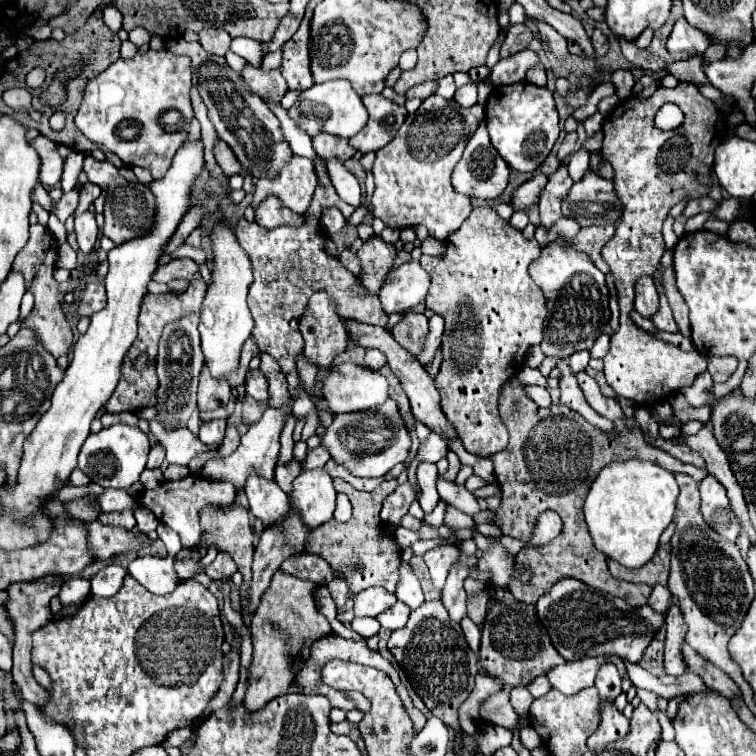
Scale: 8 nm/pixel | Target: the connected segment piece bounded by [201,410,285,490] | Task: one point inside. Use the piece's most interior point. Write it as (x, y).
(258, 452)

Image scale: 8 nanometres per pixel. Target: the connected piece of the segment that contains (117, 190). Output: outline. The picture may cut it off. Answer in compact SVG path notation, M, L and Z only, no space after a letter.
M85 156L85 174L87 180L93 184L99 184L101 188L107 186L107 198L105 198L105 224L103 224L103 234L107 238L111 238L115 244L123 244L129 242L131 238L143 236L151 232L151 226L155 224L155 198L151 194L151 190L147 190L147 186L139 184L139 182L127 182L125 178L121 178L117 174L117 168L103 160L97 162L93 156Z

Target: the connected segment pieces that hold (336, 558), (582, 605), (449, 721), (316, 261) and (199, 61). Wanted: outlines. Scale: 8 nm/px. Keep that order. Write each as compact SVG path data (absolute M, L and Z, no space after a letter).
M335 478L333 486L337 492L345 492L353 504L353 516L347 522L331 520L331 532L319 532L315 528L305 538L305 552L317 554L329 562L333 568L335 578L343 578L349 586L351 594L357 594L369 586L383 586L387 592L395 592L395 584L399 580L399 562L401 562L401 548L397 548L393 534L381 522L379 510L383 500L397 488L397 478L381 482L375 490L363 492L355 490L345 480Z
M559 580L537 602L537 614L553 646L565 660L581 660L585 656L615 654L629 662L639 662L643 650L653 640L665 616L653 612L649 606L633 608L621 598L593 592L579 580Z
M425 602L421 608L411 612L411 618L405 628L395 630L387 642L387 650L395 656L397 664L405 670L411 686L421 696L429 712L441 718L447 726L459 732L457 708L467 700L475 688L477 654L467 646L461 626L451 622L443 604Z
M317 182L315 194L311 198L311 206L307 208L307 222L299 228L275 228L275 230L267 230L263 226L259 226L257 222L249 222L243 216L237 220L235 224L235 234L241 242L241 246L247 250L251 262L253 262L253 276L255 282L249 288L249 310L253 314L255 320L255 328L251 332L259 352L271 354L277 364L281 366L289 390L295 390L295 402L293 402L293 412L307 412L307 422L303 428L303 440L307 440L309 436L313 436L319 428L319 420L315 414L315 404L307 398L307 394L303 394L303 390L299 390L299 374L295 374L295 354L299 354L303 350L303 338L299 332L291 330L289 320L291 318L299 318L305 308L307 302L311 298L311 294L319 292L319 290L327 290L329 298L333 298L335 302L335 310L341 318L355 318L359 322L369 322L369 324L377 324L377 326L387 326L387 314L381 310L379 298L377 294L367 294L367 290L363 290L363 286L359 286L359 278L355 274L351 274L341 262L339 258L331 258L325 250L327 237L324 233L319 233L319 219L323 208L339 208L345 218L349 218L353 214L353 206L349 206L339 198L333 186L323 186Z
M177 40L169 42L167 50L191 58L193 78L209 110L209 120L213 122L217 136L235 152L241 166L255 178L277 178L279 170L287 164L287 158L291 158L293 152L281 132L281 122L257 94L251 94L251 88L243 82L243 76L233 72L223 56L207 54L199 42Z

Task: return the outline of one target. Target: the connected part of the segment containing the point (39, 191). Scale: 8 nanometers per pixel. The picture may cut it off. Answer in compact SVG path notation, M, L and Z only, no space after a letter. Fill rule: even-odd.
M37 184L35 188L33 188L33 192L31 192L31 198L33 198L33 202L37 202L37 204L41 204L45 210L49 210L51 212L51 206L53 206L53 200L49 198L49 194L47 194L47 190L41 186L41 184Z

